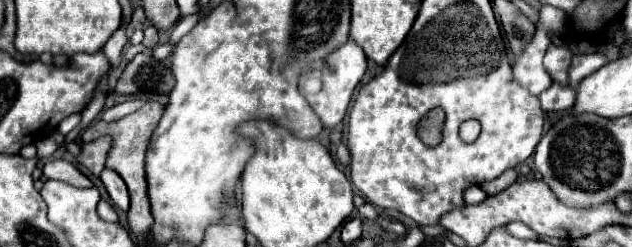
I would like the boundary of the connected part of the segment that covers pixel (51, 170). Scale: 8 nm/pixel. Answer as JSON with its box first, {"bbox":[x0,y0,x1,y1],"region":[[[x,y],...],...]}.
{"bbox":[43,159,93,187],"region":[[[53,159],[53,161],[47,161],[45,167],[43,167],[43,175],[47,179],[59,179],[59,181],[65,181],[73,187],[91,187],[93,183],[69,161],[65,159]]]}

